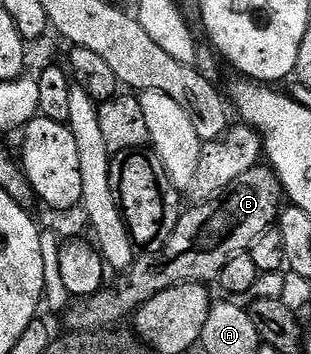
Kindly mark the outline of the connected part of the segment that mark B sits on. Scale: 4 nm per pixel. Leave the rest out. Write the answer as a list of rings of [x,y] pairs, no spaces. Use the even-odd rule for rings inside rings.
[[[256,166],[245,170],[229,186],[220,192],[218,196],[206,201],[196,203],[195,208],[191,208],[180,215],[177,226],[169,238],[169,242],[163,248],[162,252],[144,252],[136,255],[134,262],[126,272],[118,277],[119,289],[116,290],[115,296],[110,296],[107,290],[100,290],[91,296],[80,299],[72,303],[65,312],[67,318],[66,331],[71,334],[86,334],[88,332],[102,332],[104,328],[114,328],[124,323],[123,319],[130,317],[139,311],[143,301],[151,300],[161,290],[169,290],[178,284],[201,284],[206,285],[207,280],[211,282],[218,281],[221,270],[235,256],[242,256],[250,253],[253,242],[265,234],[279,219],[281,205],[284,203],[285,193],[279,180],[275,177],[275,172],[270,166]]]

